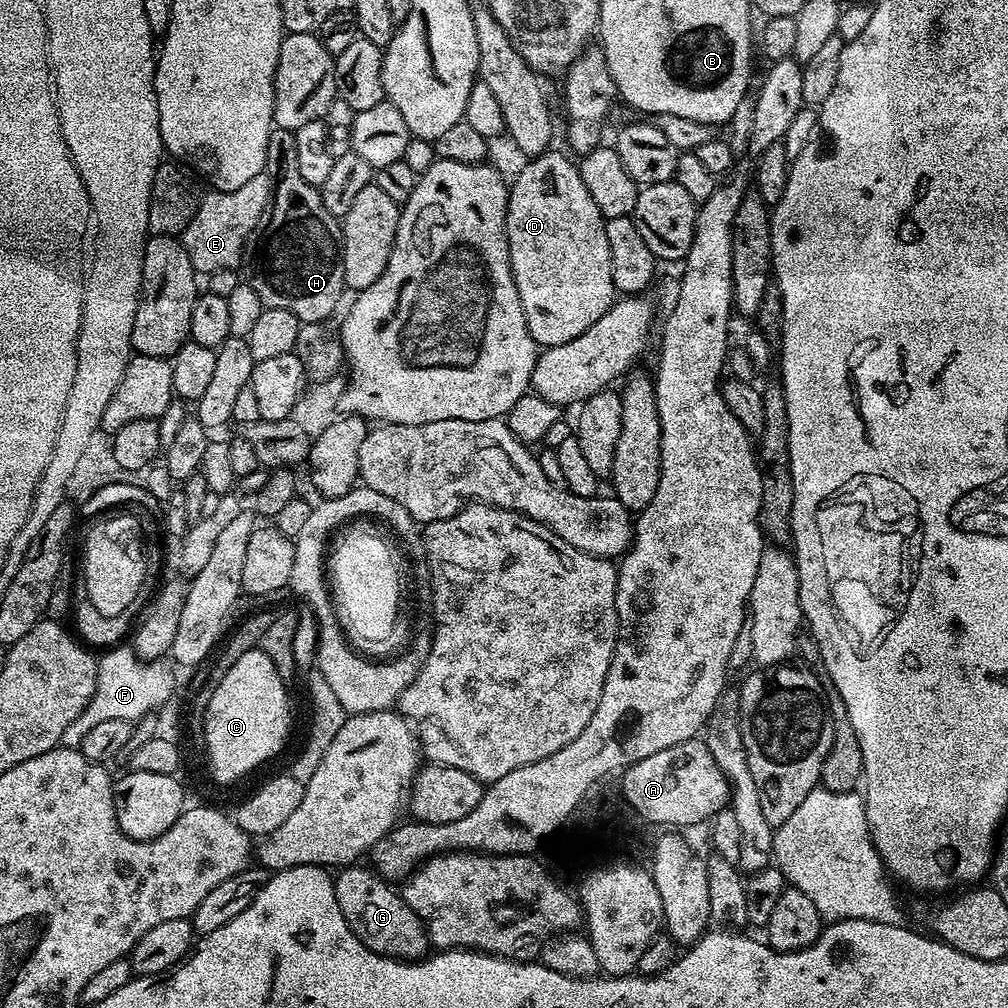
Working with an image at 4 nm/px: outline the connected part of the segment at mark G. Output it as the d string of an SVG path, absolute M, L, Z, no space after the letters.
M344 866L335 873L334 894L342 918L370 950L395 960L422 960L429 955L430 941L424 923L410 910L399 891L389 881L377 876L371 867Z

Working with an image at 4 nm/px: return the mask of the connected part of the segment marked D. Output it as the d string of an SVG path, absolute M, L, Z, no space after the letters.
M549 150L531 157L525 164L528 165L517 174L516 181L511 181L508 190L508 257L522 302L524 323L537 345L553 348L590 330L613 304L617 290L610 278L610 242L606 242L604 215L594 206L594 198L586 191L580 169L573 161L571 164L562 153Z

